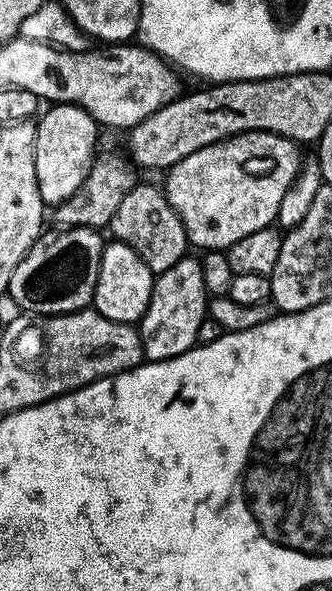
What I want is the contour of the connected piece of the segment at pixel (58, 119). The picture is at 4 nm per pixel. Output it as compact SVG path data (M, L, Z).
M55 104L48 108L51 109L38 117L35 129L35 186L39 189L44 205L58 206L64 204L71 195L83 187L88 172L92 171L93 157L97 152L95 149L97 125L95 119L77 104Z

